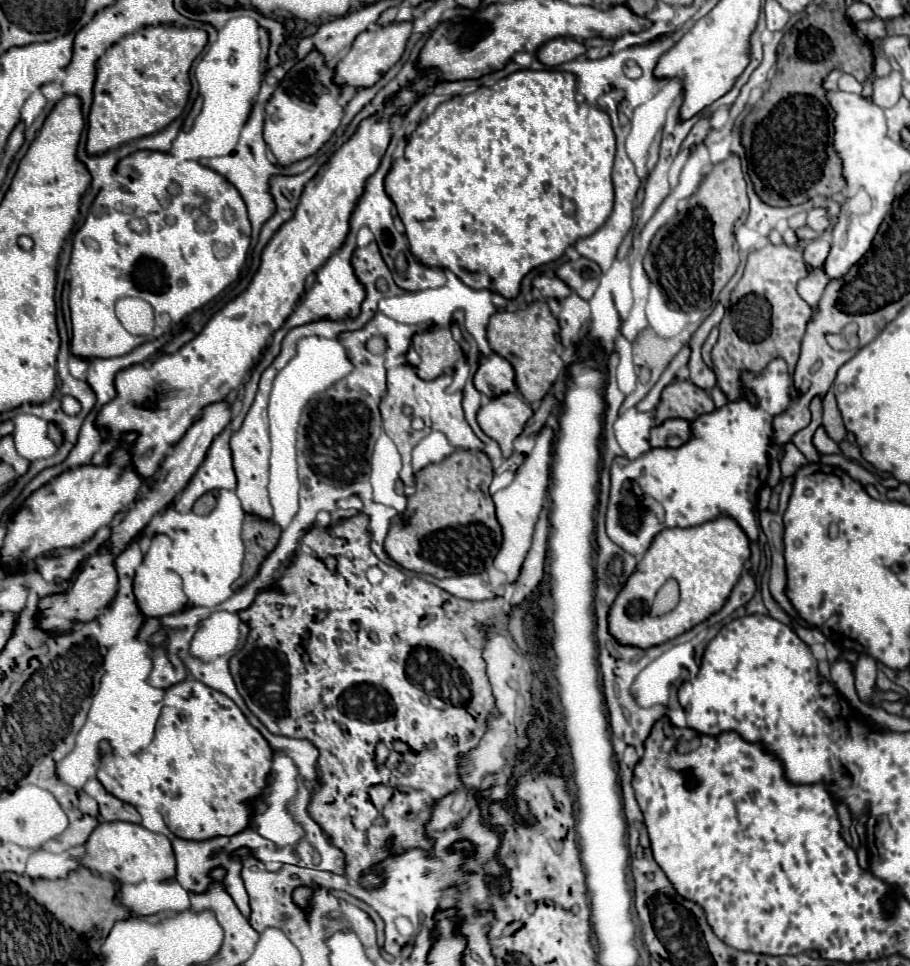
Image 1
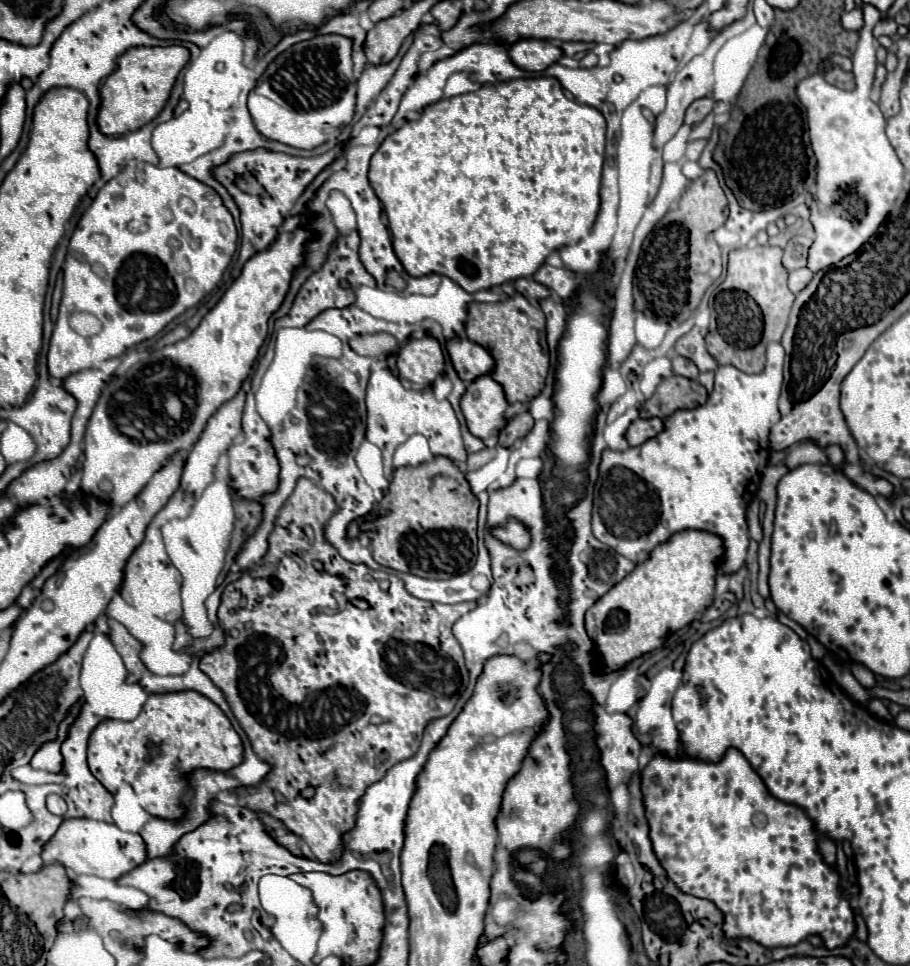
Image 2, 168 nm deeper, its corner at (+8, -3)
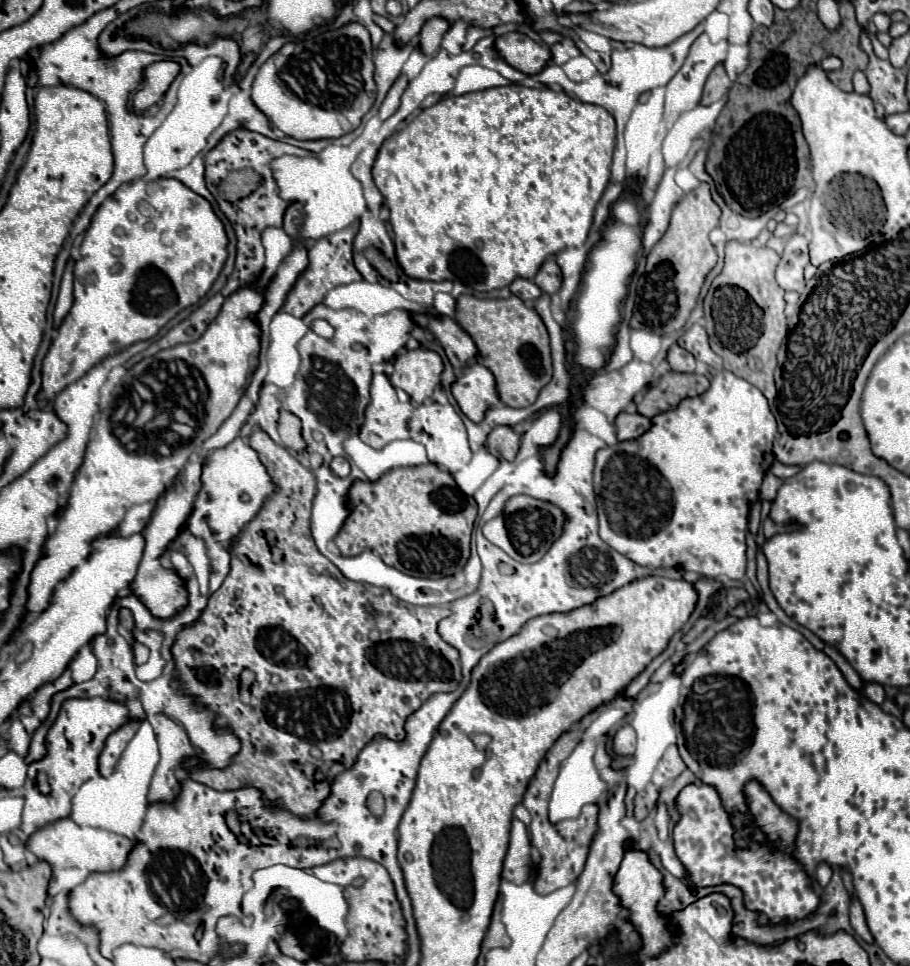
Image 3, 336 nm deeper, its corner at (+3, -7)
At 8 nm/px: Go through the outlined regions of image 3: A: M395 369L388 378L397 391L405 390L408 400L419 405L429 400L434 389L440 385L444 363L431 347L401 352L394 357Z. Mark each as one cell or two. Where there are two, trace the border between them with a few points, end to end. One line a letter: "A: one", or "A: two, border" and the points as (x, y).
A: one

